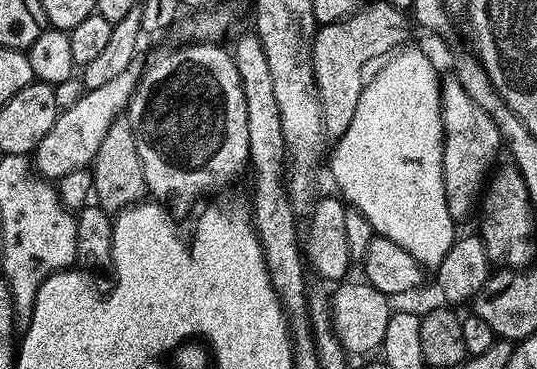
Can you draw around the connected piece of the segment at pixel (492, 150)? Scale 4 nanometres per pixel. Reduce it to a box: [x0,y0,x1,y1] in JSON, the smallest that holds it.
[440,78,502,222]

